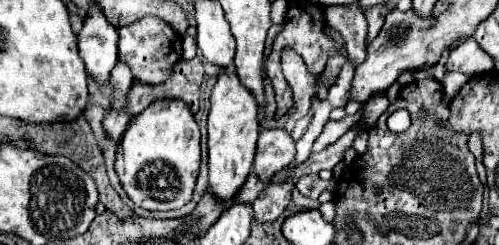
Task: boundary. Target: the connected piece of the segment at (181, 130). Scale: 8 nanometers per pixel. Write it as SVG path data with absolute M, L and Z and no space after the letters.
M179 99L155 101L143 113L139 113L139 117L133 117L121 141L117 143L117 155L115 155L115 171L129 199L137 207L143 207L147 211L171 211L181 209L185 203L189 203L201 165L199 137L201 137L199 125L195 123L193 113Z

